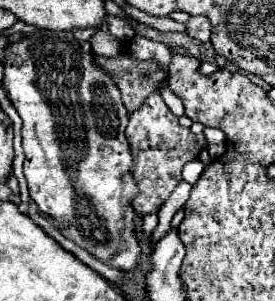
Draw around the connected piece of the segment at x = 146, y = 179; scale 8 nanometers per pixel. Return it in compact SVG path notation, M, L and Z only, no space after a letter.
M162 81L162 85L130 115L130 123L126 127L128 141L132 143L132 153L136 155L134 175L140 191L136 195L136 201L132 201L132 207L138 215L158 211L176 183L182 179L182 165L194 159L194 155L198 155L208 145L204 135L194 135L190 129L178 123L178 117L168 109L160 95L162 87L166 87L166 81Z

